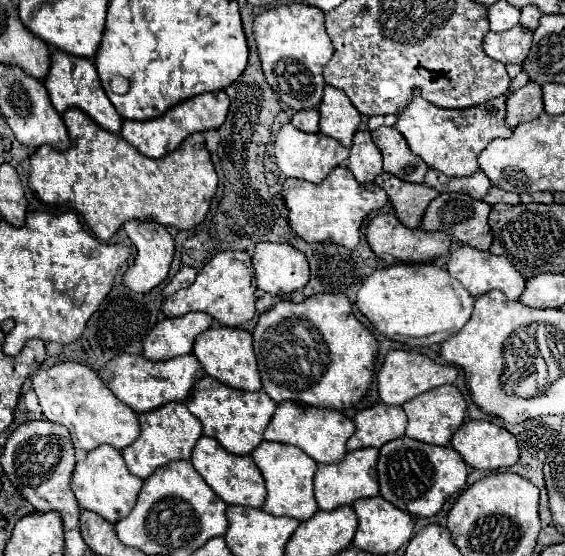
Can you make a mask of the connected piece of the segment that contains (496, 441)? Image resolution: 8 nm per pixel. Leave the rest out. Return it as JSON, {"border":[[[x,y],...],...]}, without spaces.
{"border":[[[470,419],[452,437],[452,447],[472,469],[510,467],[520,459],[516,437],[490,421]]]}

